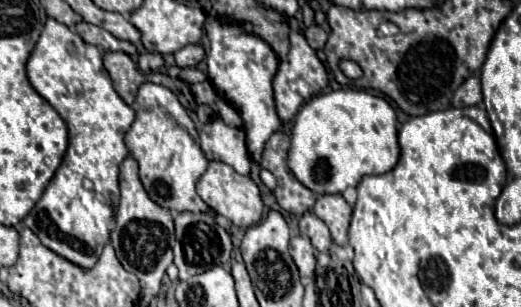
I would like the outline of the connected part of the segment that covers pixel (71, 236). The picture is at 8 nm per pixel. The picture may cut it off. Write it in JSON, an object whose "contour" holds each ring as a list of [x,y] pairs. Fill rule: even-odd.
{"contour":[[[53,18],[47,20],[29,56],[27,76],[31,86],[65,120],[69,128],[69,148],[39,204],[23,218],[23,224],[59,256],[83,268],[93,268],[115,226],[119,166],[129,154],[123,136],[135,120],[135,110],[115,92],[103,68],[101,50],[85,44],[77,32]]]}

